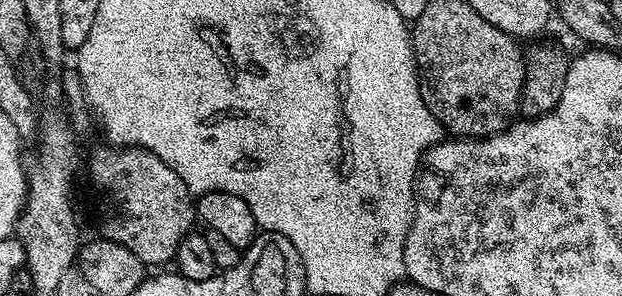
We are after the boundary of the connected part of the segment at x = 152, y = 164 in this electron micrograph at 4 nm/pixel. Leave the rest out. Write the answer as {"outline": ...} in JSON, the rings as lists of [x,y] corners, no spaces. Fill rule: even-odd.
{"outline":[[[131,148],[126,152],[111,152],[115,154],[95,154],[91,158],[91,182],[103,193],[103,231],[102,237],[111,242],[121,244],[141,260],[144,267],[159,266],[162,262],[170,263],[175,257],[181,240],[192,233],[196,225],[197,215],[195,202],[190,190],[160,158],[149,150]]]}

